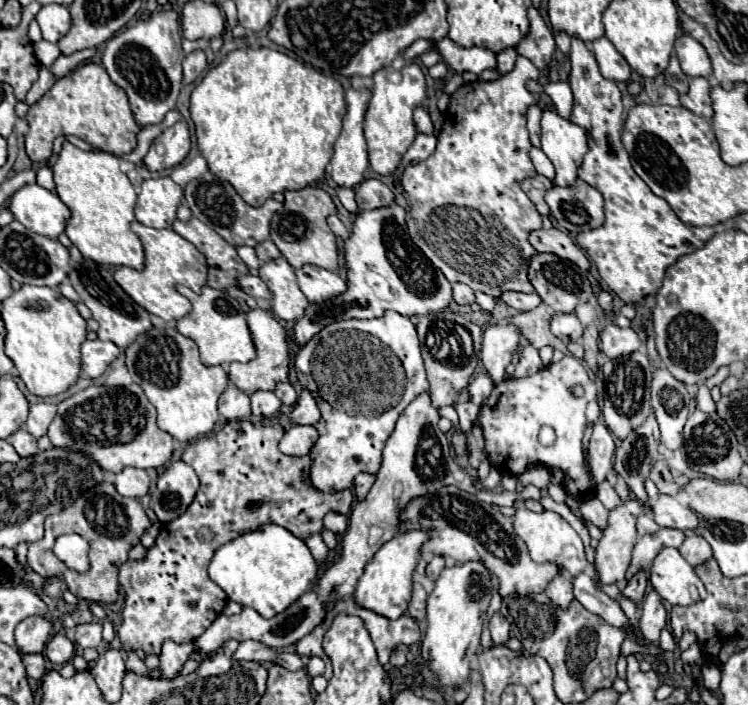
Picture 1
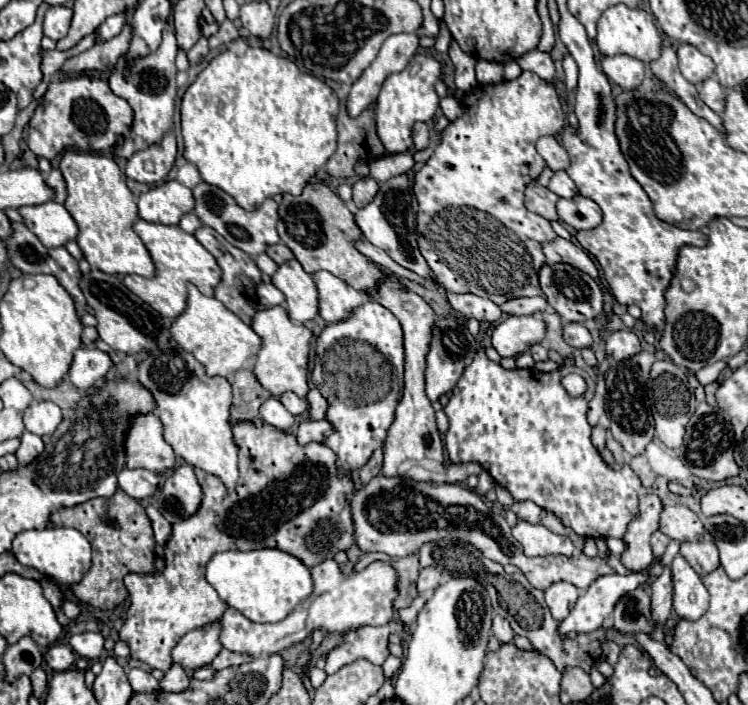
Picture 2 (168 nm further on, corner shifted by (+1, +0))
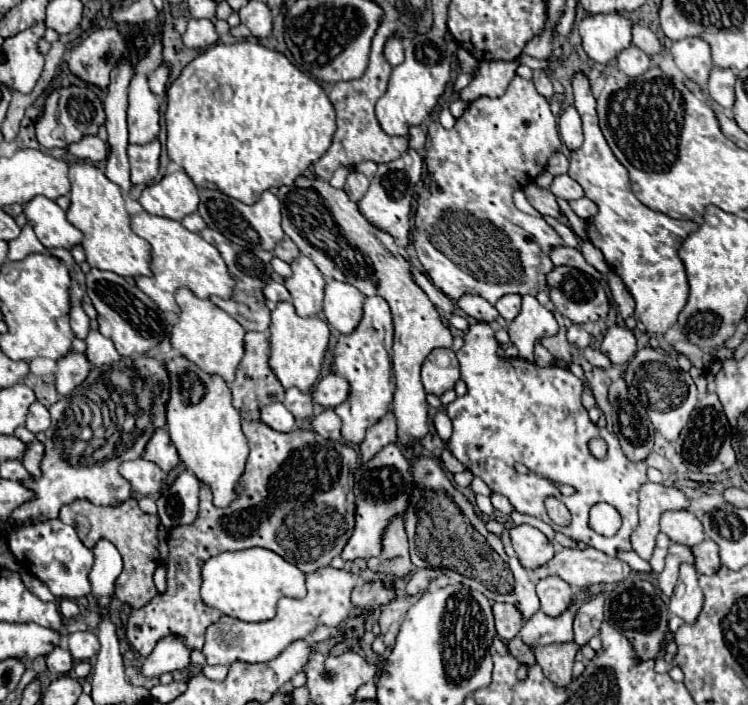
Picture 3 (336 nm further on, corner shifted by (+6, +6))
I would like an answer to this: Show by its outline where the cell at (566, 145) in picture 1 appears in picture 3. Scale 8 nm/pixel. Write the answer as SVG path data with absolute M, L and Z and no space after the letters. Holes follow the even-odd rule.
M559 175L553 179L549 191L555 195L555 197L561 197L561 199L579 199L583 197L583 189L577 181L573 181L569 175Z

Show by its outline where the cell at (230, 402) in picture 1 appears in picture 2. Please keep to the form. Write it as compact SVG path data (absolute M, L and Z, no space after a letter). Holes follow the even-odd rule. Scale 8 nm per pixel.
M240 369L232 377L232 389L234 389L234 401L232 401L232 419L238 421L252 421L258 417L260 405L272 397L270 391L266 391L258 379L254 377L252 369Z

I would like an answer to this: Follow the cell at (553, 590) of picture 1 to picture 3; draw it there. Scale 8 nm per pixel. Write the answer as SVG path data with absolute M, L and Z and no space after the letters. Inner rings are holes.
M557 575L537 581L537 597L541 601L541 611L545 611L551 617L561 615L569 607L571 595L573 595L571 585Z

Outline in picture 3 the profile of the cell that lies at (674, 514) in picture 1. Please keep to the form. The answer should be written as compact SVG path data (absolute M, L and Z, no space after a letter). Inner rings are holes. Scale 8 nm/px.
M679 509L679 511L667 511L661 517L661 531L675 543L683 545L697 545L705 539L703 535L703 525L691 513L689 509Z

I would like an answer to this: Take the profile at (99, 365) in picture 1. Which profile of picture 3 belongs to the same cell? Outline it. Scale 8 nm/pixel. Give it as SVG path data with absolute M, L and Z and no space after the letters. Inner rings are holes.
M71 351L65 357L61 357L57 361L57 373L55 373L59 395L67 395L75 387L79 387L91 369L93 369L93 365L91 365L91 361L87 361L85 353Z

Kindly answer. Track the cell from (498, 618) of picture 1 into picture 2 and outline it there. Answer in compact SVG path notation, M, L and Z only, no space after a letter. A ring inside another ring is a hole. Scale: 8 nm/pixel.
M496 615L496 617L494 617L492 631L494 631L494 637L496 637L500 643L510 643L510 641L514 639L514 631L512 631L508 619L502 617L502 615Z

